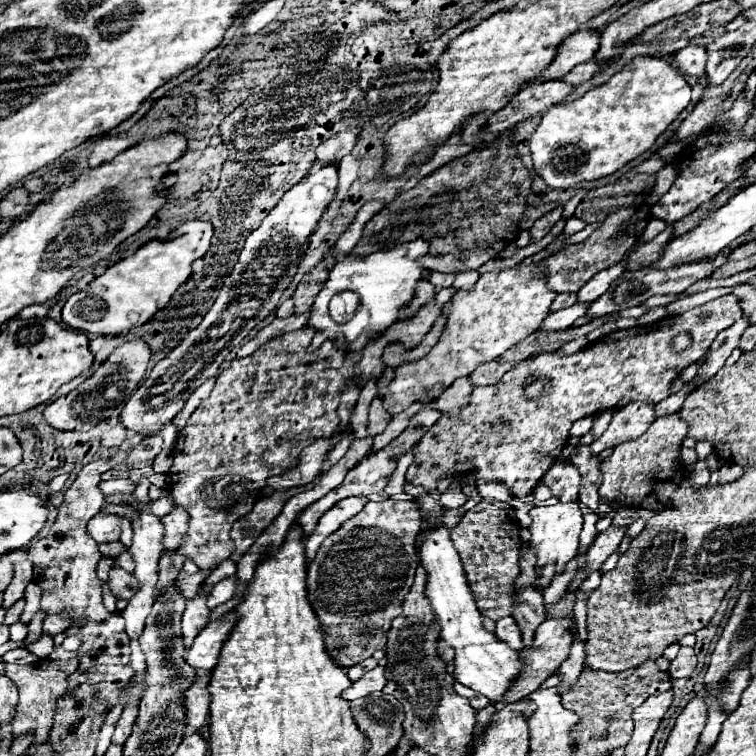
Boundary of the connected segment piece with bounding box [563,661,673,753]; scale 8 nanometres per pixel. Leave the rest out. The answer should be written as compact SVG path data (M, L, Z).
M645 661L639 667L625 669L621 673L603 673L591 671L585 667L577 679L577 683L569 689L563 703L569 711L579 715L579 737L585 737L585 745L609 747L605 751L613 751L617 747L627 745L629 735L633 731L631 713L649 697L665 693L673 687L673 679L667 671L661 671L655 661Z

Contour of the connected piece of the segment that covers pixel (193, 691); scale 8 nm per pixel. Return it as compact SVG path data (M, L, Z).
M209 677L197 679L189 691L185 693L185 709L187 709L187 725L193 731L199 731L201 725L209 723L209 693L207 693Z

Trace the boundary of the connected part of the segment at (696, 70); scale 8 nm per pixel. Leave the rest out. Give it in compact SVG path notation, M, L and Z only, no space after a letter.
M687 45L685 49L675 53L675 67L679 67L683 73L701 79L705 75L705 63L707 63L707 49L701 45Z

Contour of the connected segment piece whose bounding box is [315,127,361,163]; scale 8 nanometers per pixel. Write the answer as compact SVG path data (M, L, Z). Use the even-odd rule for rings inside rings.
M347 127L343 131L335 133L333 137L325 139L315 151L315 155L317 155L315 161L317 163L337 163L343 155L351 153L359 131L361 131L359 127Z

